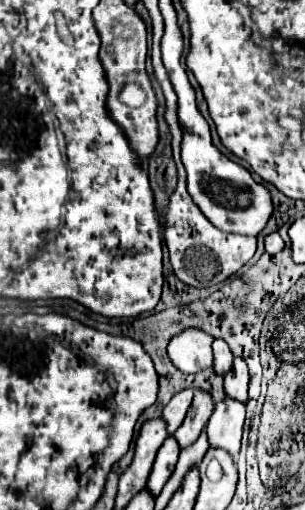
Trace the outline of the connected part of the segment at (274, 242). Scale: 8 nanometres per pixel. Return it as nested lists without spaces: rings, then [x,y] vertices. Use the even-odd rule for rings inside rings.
[[[269,233],[269,235],[265,237],[265,251],[267,251],[267,253],[279,253],[283,247],[285,247],[285,243],[283,243],[283,239],[279,237],[279,233]]]

